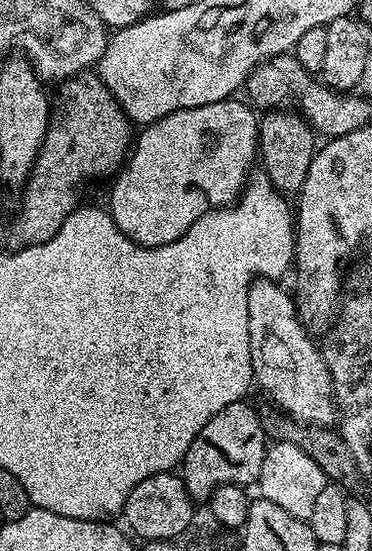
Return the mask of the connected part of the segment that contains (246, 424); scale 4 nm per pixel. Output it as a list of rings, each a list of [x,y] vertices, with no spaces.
[[[247,400],[222,407],[190,443],[182,462],[182,476],[188,494],[194,499],[207,499],[219,485],[243,485],[259,482],[266,452],[264,429],[260,417],[248,406]]]

